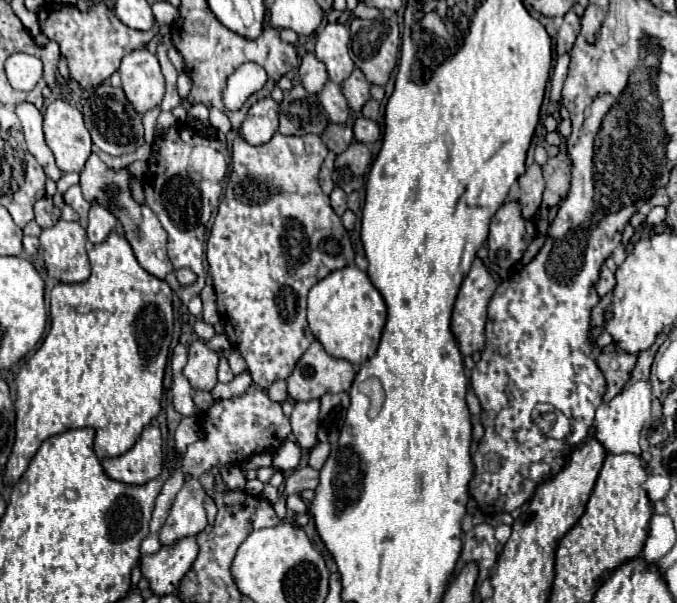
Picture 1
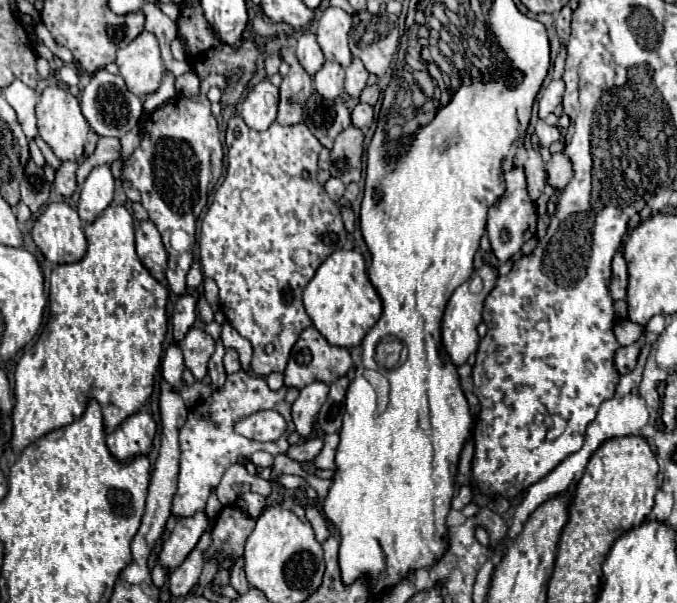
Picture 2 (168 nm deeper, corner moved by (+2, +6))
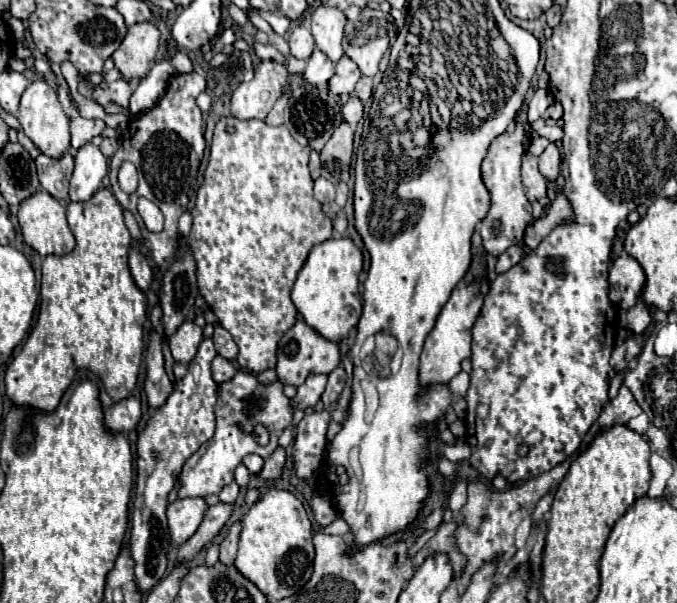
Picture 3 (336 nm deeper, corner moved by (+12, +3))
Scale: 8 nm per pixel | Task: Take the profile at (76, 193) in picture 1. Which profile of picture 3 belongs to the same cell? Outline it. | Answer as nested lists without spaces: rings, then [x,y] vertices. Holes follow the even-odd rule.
[[[40,154],[36,158],[36,168],[40,186],[62,204],[68,202],[68,186],[74,170],[74,158],[70,154],[64,154],[60,158],[50,158]]]

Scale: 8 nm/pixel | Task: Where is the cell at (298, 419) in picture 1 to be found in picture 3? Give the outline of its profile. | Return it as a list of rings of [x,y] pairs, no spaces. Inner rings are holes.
[[[326,374],[308,376],[308,380],[302,386],[298,386],[298,394],[290,400],[290,404],[294,408],[302,408],[302,410],[308,410],[308,408],[316,406],[316,402],[320,400],[320,396],[324,392],[326,380],[328,380]]]

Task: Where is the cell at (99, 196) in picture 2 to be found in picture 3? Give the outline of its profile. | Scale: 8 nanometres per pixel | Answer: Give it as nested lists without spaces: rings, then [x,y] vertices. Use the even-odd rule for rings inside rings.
[[[92,142],[84,144],[76,156],[74,174],[70,180],[70,200],[84,202],[102,186],[102,178],[108,174],[108,158]]]

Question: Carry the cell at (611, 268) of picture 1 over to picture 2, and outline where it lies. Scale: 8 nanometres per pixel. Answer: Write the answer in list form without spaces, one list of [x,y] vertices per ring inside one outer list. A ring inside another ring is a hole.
[[[618,251],[612,259],[610,297],[612,299],[624,299],[626,297],[626,261],[622,257],[622,251]]]

